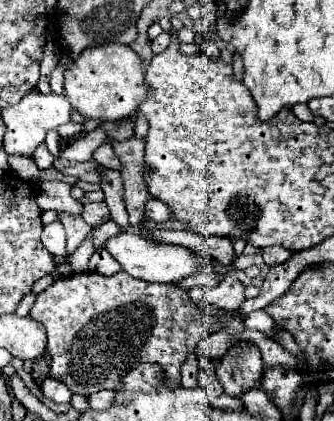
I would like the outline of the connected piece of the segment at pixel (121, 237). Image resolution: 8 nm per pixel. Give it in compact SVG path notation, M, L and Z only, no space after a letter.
M122 231L116 237L110 237L104 243L104 249L120 263L122 271L150 283L176 283L196 273L196 269L200 267L200 259L194 257L194 253L188 253L188 249L180 245L166 245L160 241L154 241L152 237L144 237L130 231Z

